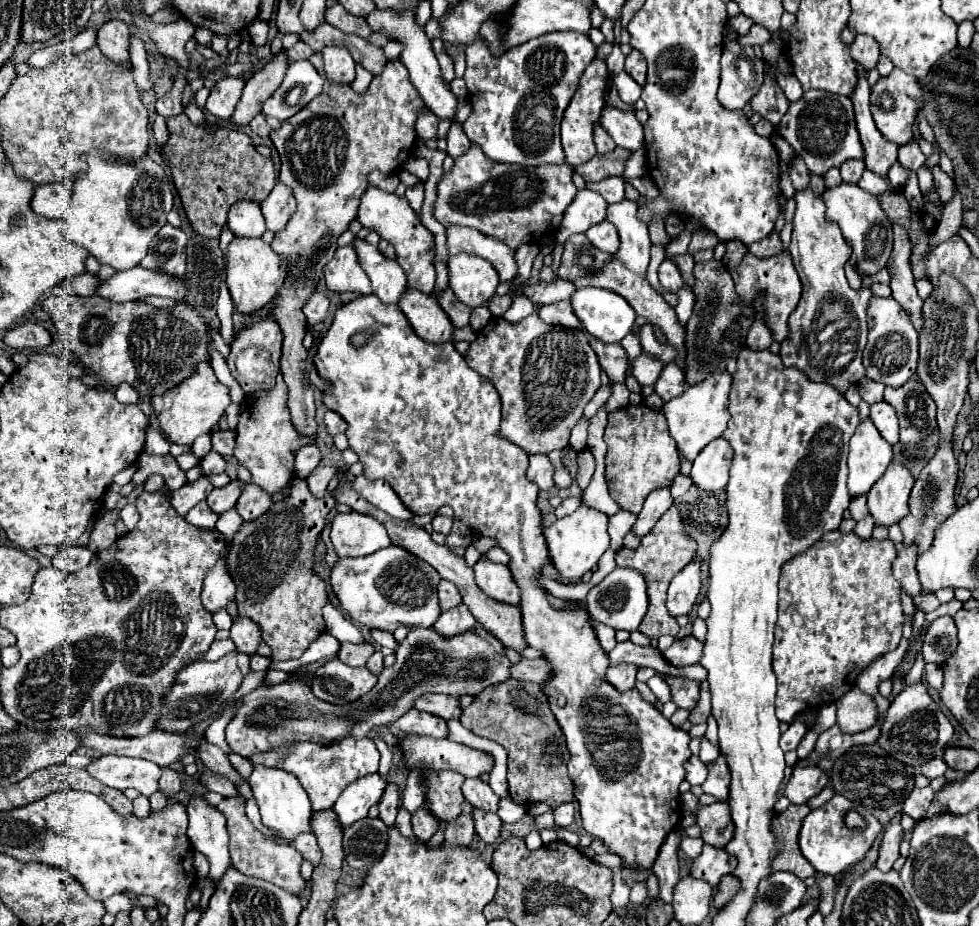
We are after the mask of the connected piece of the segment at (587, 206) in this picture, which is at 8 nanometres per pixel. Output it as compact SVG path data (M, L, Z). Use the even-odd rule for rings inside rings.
M580 190L574 202L566 208L562 226L558 228L558 244L566 242L572 234L586 232L590 226L606 220L606 208L608 202L592 190Z

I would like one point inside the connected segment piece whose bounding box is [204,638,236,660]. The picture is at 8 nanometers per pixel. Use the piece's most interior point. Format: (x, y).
(220, 648)

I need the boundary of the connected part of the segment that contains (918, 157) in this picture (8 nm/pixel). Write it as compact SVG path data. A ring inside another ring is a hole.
M910 142L910 144L904 144L898 148L898 162L906 170L918 170L926 164L926 156L922 154L922 150L918 148L916 142Z

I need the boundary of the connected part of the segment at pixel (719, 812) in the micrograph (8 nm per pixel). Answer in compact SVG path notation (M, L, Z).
M692 792L682 794L680 800L688 810L696 812L698 826L702 828L702 838L706 844L726 846L726 842L730 842L730 838L734 836L734 822L730 822L730 804L728 802L700 806L698 798Z

